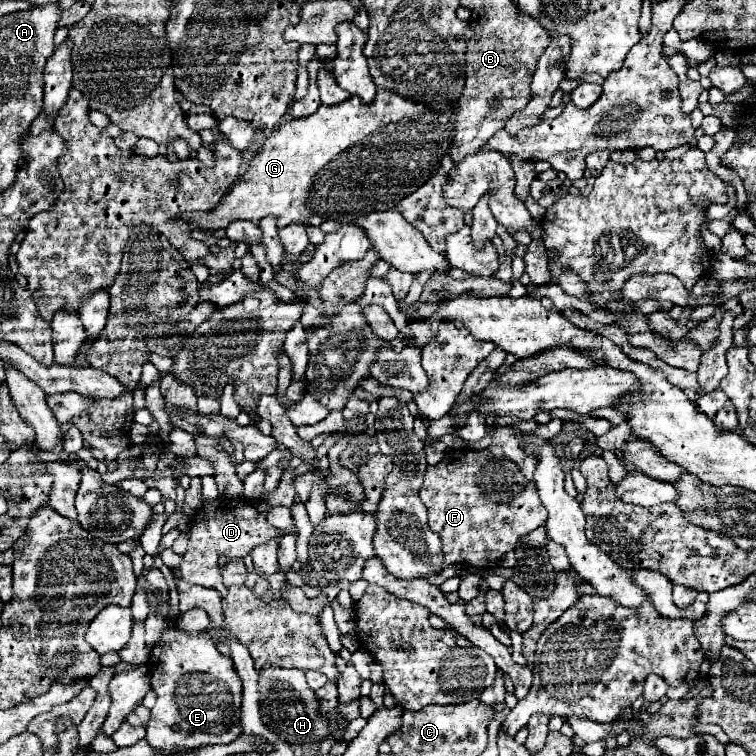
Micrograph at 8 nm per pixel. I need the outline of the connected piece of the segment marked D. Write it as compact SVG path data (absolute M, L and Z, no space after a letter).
M219 496L213 502L203 502L203 506L197 510L195 516L195 526L189 530L189 548L183 554L183 564L181 564L181 576L187 582L201 584L201 586L211 586L219 590L223 596L227 594L225 584L221 582L221 572L217 568L217 556L227 554L231 558L245 558L255 546L279 538L281 530L273 528L265 514L259 514L255 510L255 502L249 502L245 498L231 498L231 496Z

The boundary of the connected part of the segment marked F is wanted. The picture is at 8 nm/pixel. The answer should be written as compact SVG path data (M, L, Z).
M498 427L493 435L493 444L487 450L447 450L445 456L435 464L427 466L423 486L419 496L427 508L429 526L439 534L443 542L445 566L473 566L473 568L491 568L499 562L505 552L511 552L521 536L541 526L547 518L537 488L533 482L535 458L525 454L511 427Z

